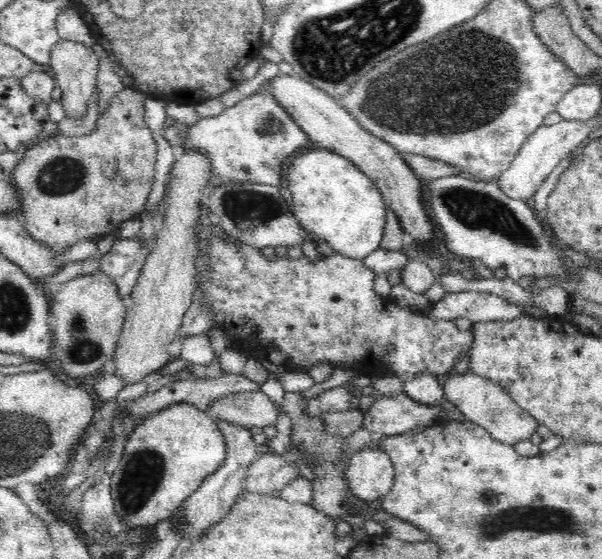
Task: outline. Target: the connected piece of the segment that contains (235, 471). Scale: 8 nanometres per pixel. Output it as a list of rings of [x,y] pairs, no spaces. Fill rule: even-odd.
[[[215,420],[220,432],[224,435],[226,441],[227,457],[224,463],[204,479],[204,483],[200,485],[198,491],[194,495],[190,495],[190,498],[177,509],[177,512],[170,519],[171,529],[177,529],[181,533],[183,539],[188,537],[198,537],[198,535],[204,535],[212,525],[220,523],[230,507],[234,505],[234,501],[242,493],[244,493],[243,480],[245,479],[247,469],[250,467],[259,455],[256,452],[255,440],[252,433],[246,427],[239,427],[229,423],[228,421]]]

